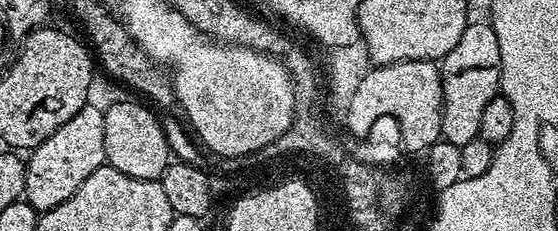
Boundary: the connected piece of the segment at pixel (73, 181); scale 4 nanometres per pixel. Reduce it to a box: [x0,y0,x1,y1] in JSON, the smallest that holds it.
[24,104,107,211]

